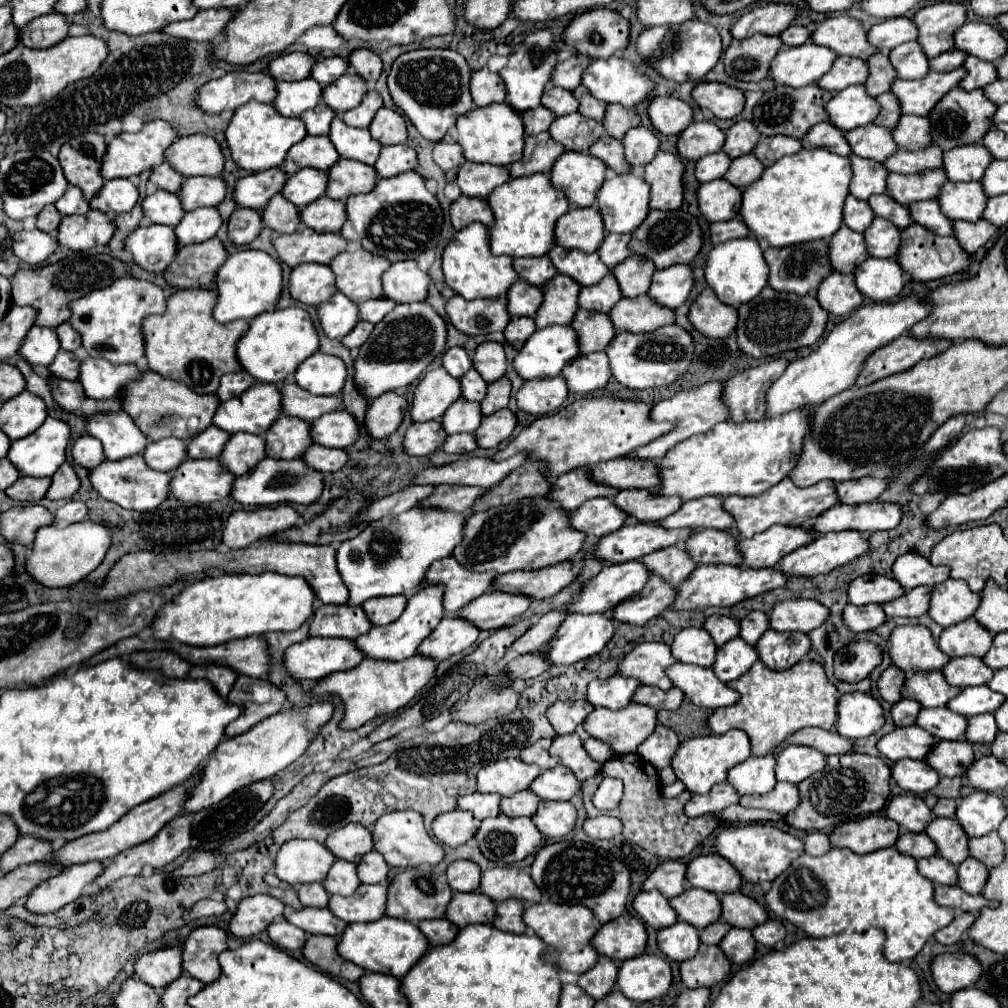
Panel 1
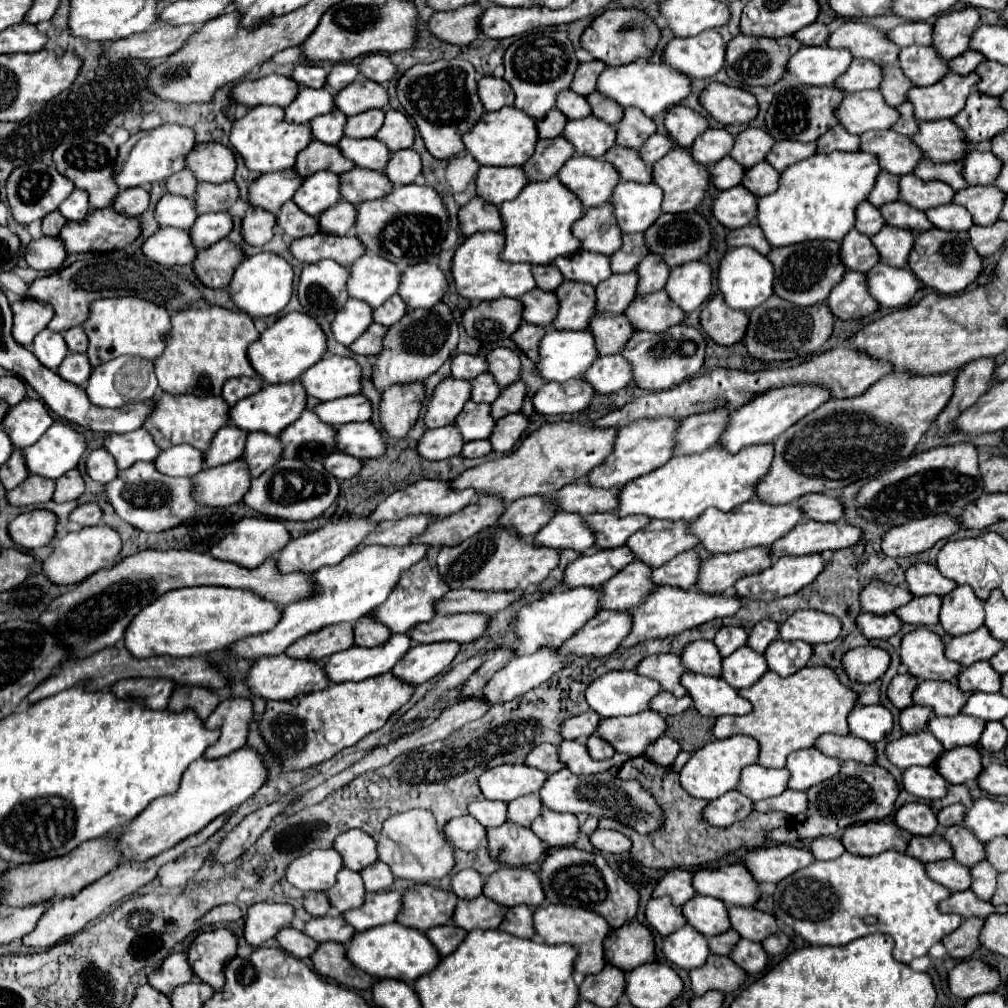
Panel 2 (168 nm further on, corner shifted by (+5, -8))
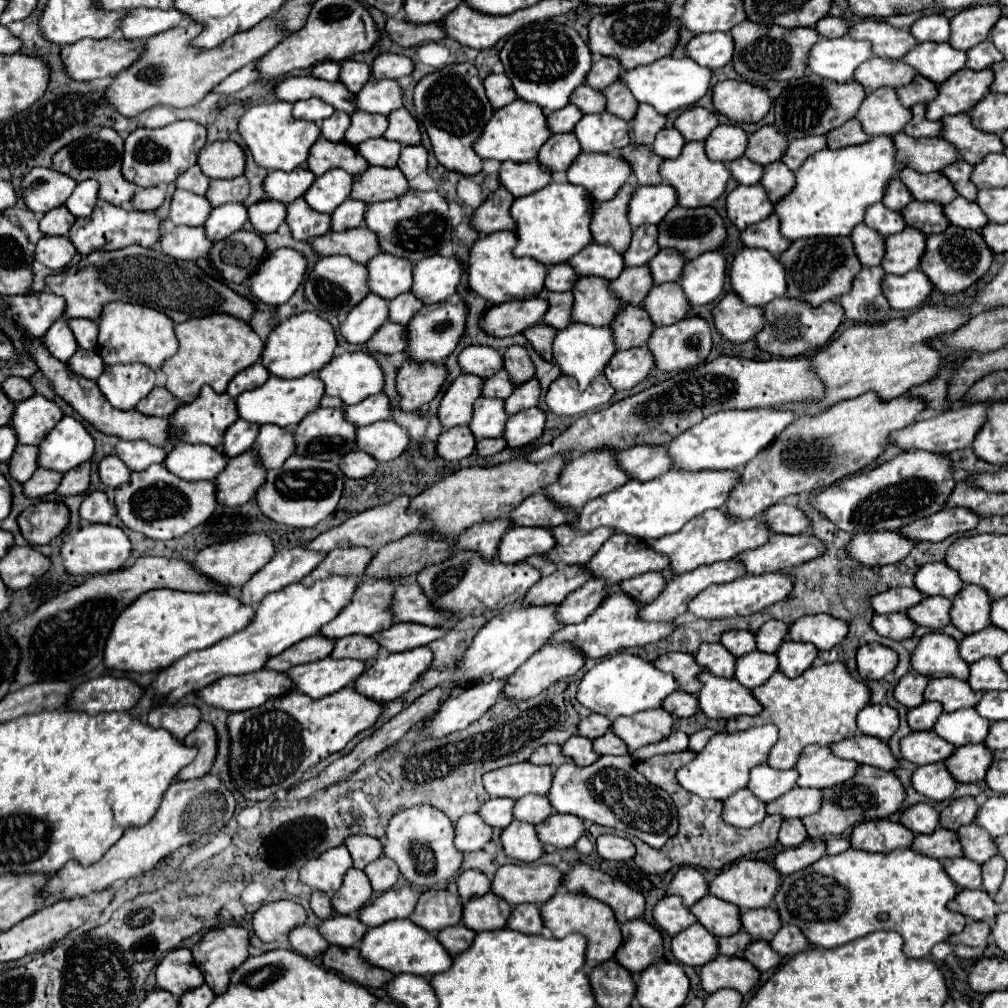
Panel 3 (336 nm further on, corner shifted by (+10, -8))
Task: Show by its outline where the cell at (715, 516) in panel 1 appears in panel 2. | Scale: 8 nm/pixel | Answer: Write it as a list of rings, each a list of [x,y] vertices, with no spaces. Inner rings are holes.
[[[651,520],[645,528],[631,534],[625,546],[631,550],[635,560],[657,568],[677,554],[697,546],[697,538],[687,534],[687,522]]]

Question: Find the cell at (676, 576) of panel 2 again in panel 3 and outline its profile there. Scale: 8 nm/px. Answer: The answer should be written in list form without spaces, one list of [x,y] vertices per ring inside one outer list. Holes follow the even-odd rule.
[[[644,572],[630,580],[620,582],[620,588],[626,594],[640,600],[642,604],[650,604],[652,600],[656,600],[656,596],[662,594],[664,586],[666,586],[666,580],[664,580],[662,572]]]

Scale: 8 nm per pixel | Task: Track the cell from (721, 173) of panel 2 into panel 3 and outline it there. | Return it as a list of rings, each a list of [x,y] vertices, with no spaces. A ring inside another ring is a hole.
[[[740,156],[740,158],[732,160],[728,164],[728,168],[730,168],[732,178],[738,184],[758,184],[760,182],[760,176],[762,176],[762,170],[764,170],[760,164],[750,162],[746,156]]]

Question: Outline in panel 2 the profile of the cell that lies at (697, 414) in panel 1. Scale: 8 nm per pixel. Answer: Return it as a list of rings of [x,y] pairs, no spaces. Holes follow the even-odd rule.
[[[657,418],[657,420],[637,420],[635,424],[621,426],[617,428],[615,442],[613,442],[613,452],[603,460],[603,464],[595,466],[587,476],[587,484],[595,488],[613,488],[613,486],[625,486],[627,482],[653,472],[655,468],[663,466],[671,456],[673,456],[673,434],[679,428],[679,422],[671,418]]]

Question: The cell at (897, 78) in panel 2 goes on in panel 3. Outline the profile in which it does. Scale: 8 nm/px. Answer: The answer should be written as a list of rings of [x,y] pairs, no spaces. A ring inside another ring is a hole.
[[[914,76],[914,80],[910,84],[896,88],[898,100],[906,108],[910,108],[910,106],[914,106],[918,102],[932,100],[934,98],[934,92],[936,92],[936,84],[930,84],[930,80],[926,80],[924,76]]]

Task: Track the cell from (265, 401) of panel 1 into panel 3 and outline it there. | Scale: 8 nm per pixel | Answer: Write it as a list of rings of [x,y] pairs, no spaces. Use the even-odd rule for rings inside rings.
[[[306,374],[294,380],[282,380],[282,378],[270,376],[266,384],[262,384],[260,388],[242,392],[236,398],[238,418],[252,424],[276,424],[280,428],[294,428],[308,412],[318,408],[318,402],[322,396],[324,396],[322,380],[318,380],[316,374]]]

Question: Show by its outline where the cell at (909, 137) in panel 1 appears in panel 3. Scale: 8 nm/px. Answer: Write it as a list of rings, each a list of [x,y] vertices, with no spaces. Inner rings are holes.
[[[968,114],[944,116],[940,138],[952,144],[958,156],[968,164],[978,164],[990,152],[1002,152],[1002,142],[996,134],[986,134],[982,130],[972,128]]]

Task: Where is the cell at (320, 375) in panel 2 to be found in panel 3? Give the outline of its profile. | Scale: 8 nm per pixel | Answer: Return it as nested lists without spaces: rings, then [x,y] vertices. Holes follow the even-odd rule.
[[[368,352],[336,354],[316,374],[326,386],[326,396],[338,396],[346,406],[382,392],[384,386],[382,370]]]

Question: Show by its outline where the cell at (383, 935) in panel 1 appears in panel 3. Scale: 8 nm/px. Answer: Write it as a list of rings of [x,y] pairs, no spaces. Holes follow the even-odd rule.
[[[390,920],[378,928],[368,928],[366,936],[360,940],[360,958],[368,964],[388,970],[392,974],[416,974],[422,978],[430,978],[450,968],[452,956],[444,952],[442,944],[438,944],[436,936],[426,932],[424,928],[412,924],[410,920]]]

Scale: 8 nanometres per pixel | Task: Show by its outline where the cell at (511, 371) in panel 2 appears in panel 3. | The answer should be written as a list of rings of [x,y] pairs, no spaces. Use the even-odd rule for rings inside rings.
[[[508,346],[504,350],[504,370],[508,372],[512,384],[524,384],[534,376],[534,364],[522,346]]]

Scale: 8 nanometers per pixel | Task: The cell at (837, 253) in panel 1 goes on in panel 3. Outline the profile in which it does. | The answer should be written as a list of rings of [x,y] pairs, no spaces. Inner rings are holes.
[[[858,224],[858,228],[852,230],[850,238],[854,244],[854,252],[862,266],[878,266],[880,264],[880,260],[884,256],[884,240],[876,230],[868,228],[866,224]]]

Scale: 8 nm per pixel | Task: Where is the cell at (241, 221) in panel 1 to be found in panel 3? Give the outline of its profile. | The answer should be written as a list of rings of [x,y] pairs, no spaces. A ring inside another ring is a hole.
[[[260,200],[258,204],[252,204],[248,208],[248,220],[252,222],[254,230],[258,234],[272,234],[286,218],[286,206],[272,202],[272,200]]]

